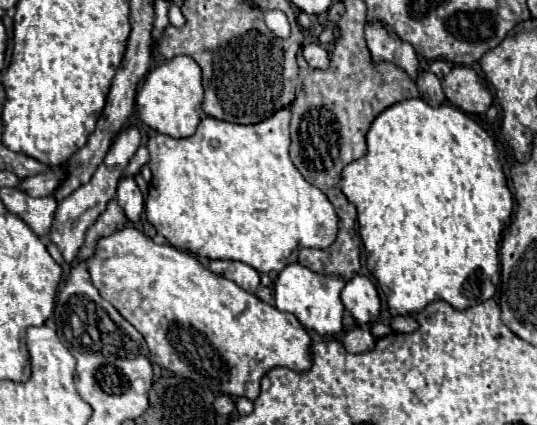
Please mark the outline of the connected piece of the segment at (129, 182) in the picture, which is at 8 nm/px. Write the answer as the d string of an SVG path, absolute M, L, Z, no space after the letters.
M124 175L118 183L118 191L116 191L116 199L120 203L120 207L124 209L126 217L130 221L138 221L140 213L144 209L144 197L140 193L138 183L134 181L132 175Z

